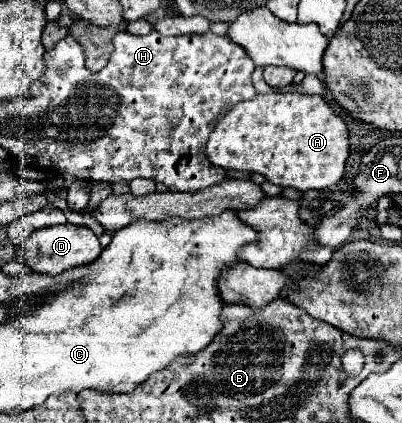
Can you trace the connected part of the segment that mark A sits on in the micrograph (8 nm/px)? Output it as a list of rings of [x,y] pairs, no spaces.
[[[258,94],[248,102],[234,106],[210,132],[206,154],[214,166],[226,170],[244,170],[266,176],[272,184],[290,186],[300,192],[306,190],[330,190],[334,188],[342,174],[346,160],[350,156],[350,132],[346,122],[324,102],[322,96],[310,94]]]

